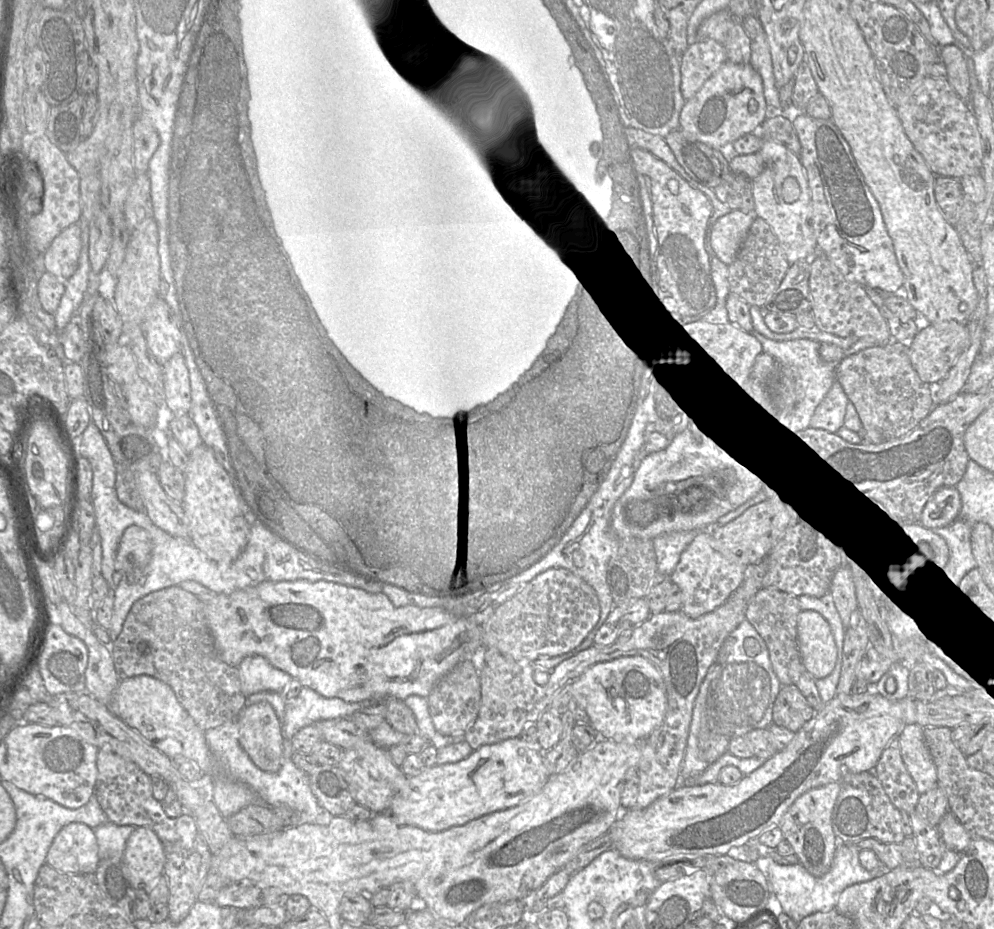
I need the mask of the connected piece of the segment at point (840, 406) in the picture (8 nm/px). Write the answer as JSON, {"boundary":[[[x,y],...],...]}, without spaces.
{"boundary":[[[835,382],[824,400],[815,410],[810,426],[830,433],[837,433],[844,425],[846,407],[849,402],[842,386]]]}

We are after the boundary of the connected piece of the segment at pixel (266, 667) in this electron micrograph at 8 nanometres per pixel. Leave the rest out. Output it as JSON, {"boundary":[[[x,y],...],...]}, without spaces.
{"boundary":[[[259,655],[245,657],[237,668],[241,691],[245,697],[261,691],[280,693],[293,679]]]}

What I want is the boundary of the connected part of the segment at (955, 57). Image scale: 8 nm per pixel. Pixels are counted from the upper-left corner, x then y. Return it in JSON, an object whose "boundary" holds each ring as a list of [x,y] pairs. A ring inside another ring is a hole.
{"boundary":[[[954,44],[939,46],[940,55],[946,66],[946,78],[958,96],[964,101],[970,96],[970,76],[966,57]]]}

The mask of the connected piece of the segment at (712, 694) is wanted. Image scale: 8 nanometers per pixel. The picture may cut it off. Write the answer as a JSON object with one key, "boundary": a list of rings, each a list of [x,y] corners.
{"boundary":[[[746,619],[726,638],[709,668],[695,700],[692,720],[680,772],[680,784],[714,783],[723,767],[734,765],[748,775],[767,759],[739,758],[728,752],[733,736],[753,729],[768,728],[773,720],[774,701],[782,688],[769,658],[764,639]]]}

